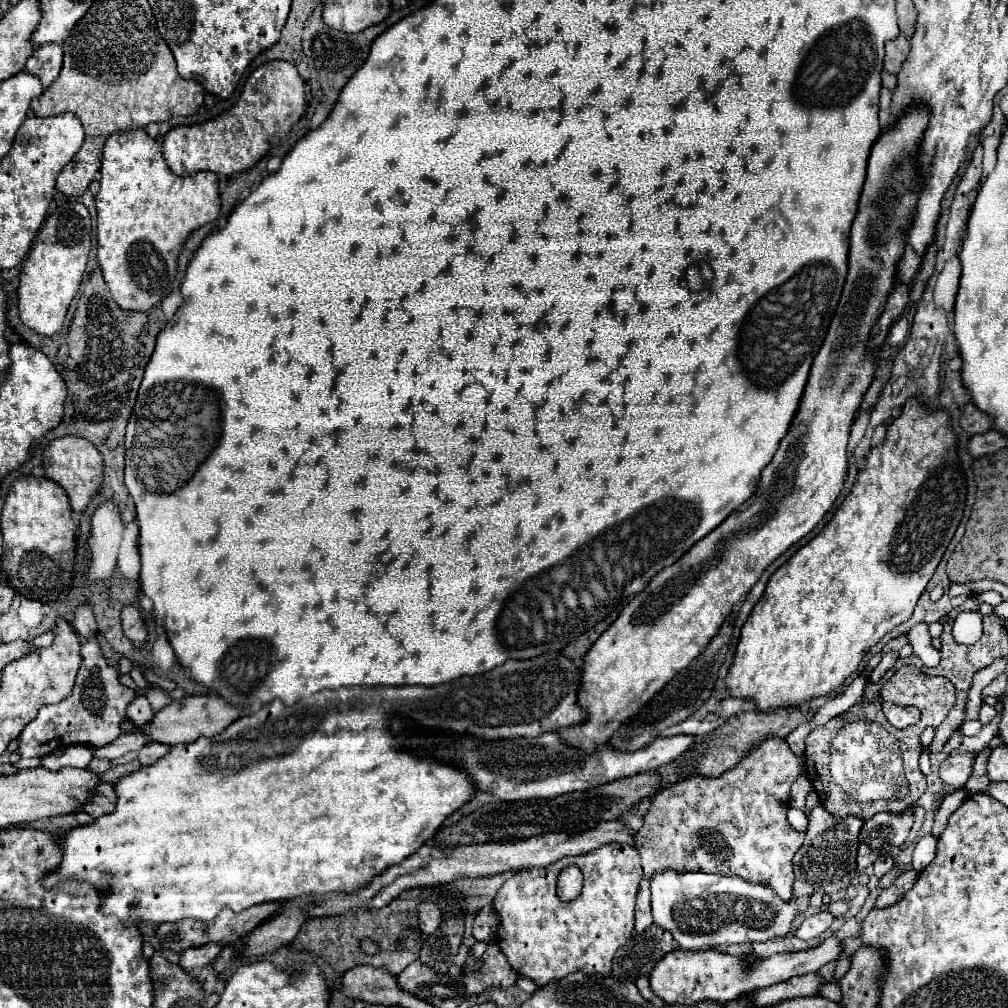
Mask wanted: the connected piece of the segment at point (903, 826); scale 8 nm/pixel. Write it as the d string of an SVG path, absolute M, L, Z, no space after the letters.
M912 811L902 813L876 813L864 821L860 831L860 849L858 849L858 871L864 871L880 855L888 855L894 847L900 847L914 823Z

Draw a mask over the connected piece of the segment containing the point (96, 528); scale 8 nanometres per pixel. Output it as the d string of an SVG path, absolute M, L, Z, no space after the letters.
M106 501L92 517L92 533L88 539L90 567L86 571L90 579L106 579L114 571L122 533L124 525L118 515L118 505Z

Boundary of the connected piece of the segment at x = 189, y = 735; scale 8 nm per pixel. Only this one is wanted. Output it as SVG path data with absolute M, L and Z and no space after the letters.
M188 695L184 697L184 701L172 701L168 707L164 707L154 715L152 723L136 727L136 731L144 731L156 743L166 743L166 745L194 743L198 737L214 737L222 733L222 729L226 729L238 717L242 717L242 709L232 707L226 699L218 695L214 695L212 701L210 695Z

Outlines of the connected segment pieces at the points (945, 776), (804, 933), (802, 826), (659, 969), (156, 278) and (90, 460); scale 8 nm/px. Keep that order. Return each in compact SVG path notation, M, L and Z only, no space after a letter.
M950 753L948 759L940 765L938 775L940 775L942 783L954 785L954 787L962 787L968 781L968 777L970 777L972 763L974 763L974 755Z
M820 911L808 919L802 921L802 925L798 927L796 931L796 937L798 939L814 939L818 935L822 935L834 921L834 915L828 913L828 911Z
M789 807L787 818L790 825L797 831L805 832L808 826L808 819L804 812L793 807Z
M834 935L826 937L818 947L806 951L788 951L788 953L772 955L768 959L754 959L754 961L738 959L736 955L724 955L716 949L700 949L700 951L674 949L656 963L654 971L650 971L650 987L658 997L662 997L670 1005L672 1003L692 1005L704 999L726 1003L744 995L746 991L756 991L780 981L788 981L796 975L818 971L826 963L836 961L842 955L842 951L844 951L844 943Z
M144 129L116 131L108 137L100 169L100 193L96 195L98 209L98 263L104 281L118 307L124 311L148 311L162 301L174 285L178 255L188 235L220 215L218 177L210 171L200 171L190 177L176 177L162 157L160 141L152 139Z
M68 435L68 437L52 441L44 451L44 469L46 469L46 477L50 477L54 483L58 483L60 487L66 489L66 493L70 497L70 505L76 513L84 513L90 499L102 487L102 469L104 469L102 455L90 441L86 441L82 437Z

